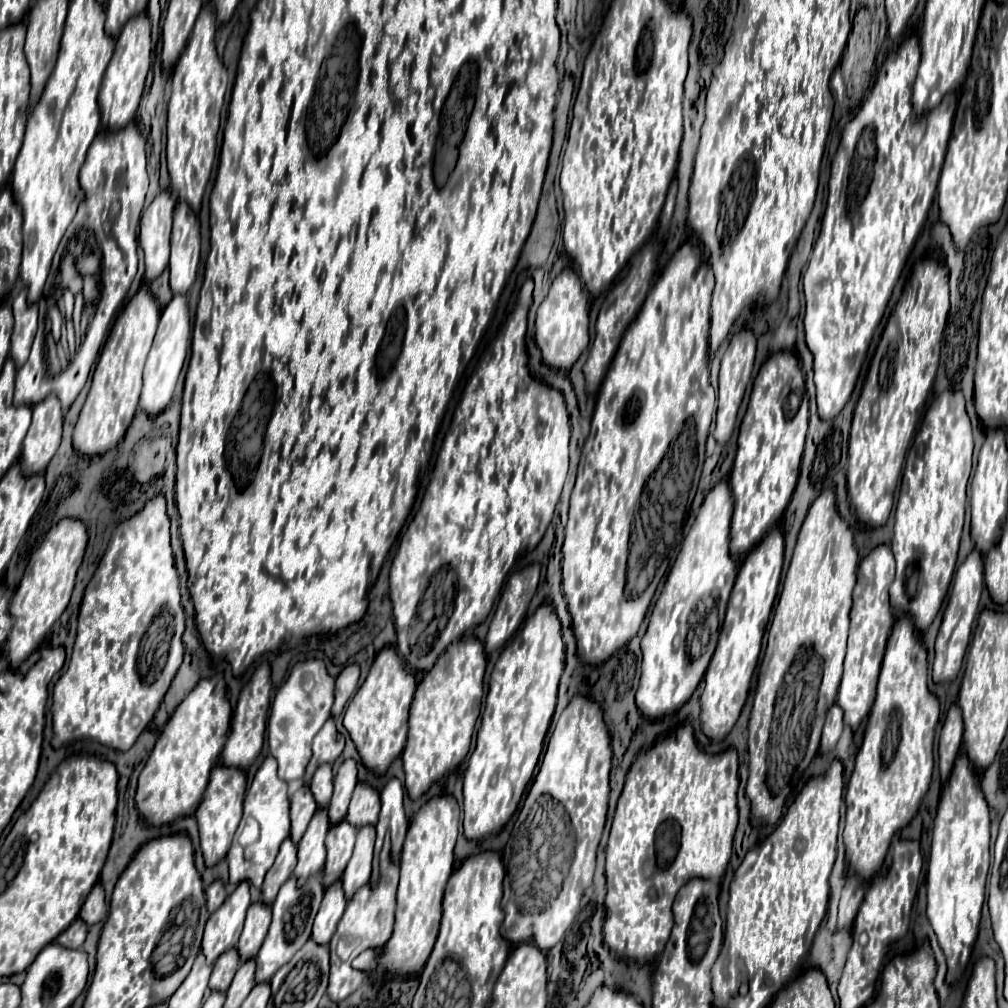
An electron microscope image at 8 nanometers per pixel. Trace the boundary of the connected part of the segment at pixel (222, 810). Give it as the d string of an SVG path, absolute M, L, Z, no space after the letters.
M217 765L211 771L211 781L207 785L207 791L203 795L201 805L195 811L195 819L199 823L199 837L201 837L201 851L205 857L205 865L213 867L221 859L225 859L233 835L239 827L241 815L243 815L243 799L245 799L245 787L247 779L241 769L227 769L223 765Z

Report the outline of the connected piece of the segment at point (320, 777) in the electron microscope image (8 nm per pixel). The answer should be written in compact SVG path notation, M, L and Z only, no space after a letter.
M321 765L311 781L311 793L319 805L319 809L327 807L333 795L333 773L331 773L331 765Z

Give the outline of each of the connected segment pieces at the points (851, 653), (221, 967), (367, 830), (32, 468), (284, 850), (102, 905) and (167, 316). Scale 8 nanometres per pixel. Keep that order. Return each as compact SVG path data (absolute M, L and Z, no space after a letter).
M889 545L875 547L859 565L857 585L853 591L853 609L851 609L851 629L849 645L845 657L845 673L837 695L837 705L843 709L845 725L853 731L859 729L861 721L871 713L877 689L877 677L881 671L881 661L885 653L887 639L891 635L895 615L889 605L889 585L895 579L895 557Z
M229 949L227 953L223 953L223 957L219 957L219 961L213 965L213 973L211 973L211 981L209 981L209 987L213 991L227 991L233 977L235 977L235 971L239 967L239 953L235 949Z
M363 827L357 833L357 843L353 857L343 873L343 891L347 901L353 899L357 889L369 883L371 879L371 863L373 863L373 845L375 845L375 827Z
M49 395L47 401L33 405L33 423L23 441L21 469L25 477L39 475L47 469L55 451L61 445L63 411L59 399Z
M287 837L287 841L283 841L283 845L279 849L279 855L277 855L273 867L265 875L265 883L263 883L263 891L261 891L265 905L273 905L281 885L291 877L295 865L297 865L297 845Z
M97 883L95 889L91 891L91 895L87 897L79 917L87 923L87 927L93 927L95 923L103 921L107 917L107 903L105 903L105 893L103 887Z
M173 297L173 301L167 305L167 309L161 311L161 321L157 327L157 335L145 365L143 373L143 393L139 407L149 415L149 417L159 417L171 403L177 379L181 375L187 351L191 343L191 323L189 323L189 313L187 313L187 299L185 297Z

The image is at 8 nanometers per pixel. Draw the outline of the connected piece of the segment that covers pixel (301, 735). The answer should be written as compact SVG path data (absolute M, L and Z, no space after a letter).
M309 659L293 667L287 681L279 687L267 731L269 731L269 751L279 761L279 777L283 781L301 779L305 775L305 767L311 759L311 741L323 727L323 723L331 717L333 705L333 685L335 679L327 675L323 661Z

